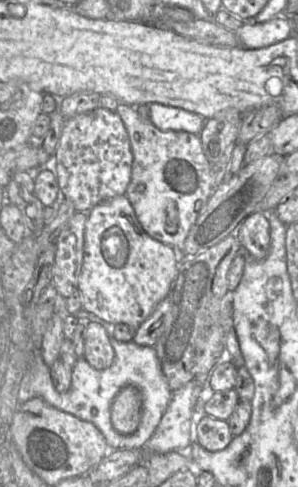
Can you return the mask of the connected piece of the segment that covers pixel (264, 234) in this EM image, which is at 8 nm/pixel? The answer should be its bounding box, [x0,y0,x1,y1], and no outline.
[236,212,271,260]

